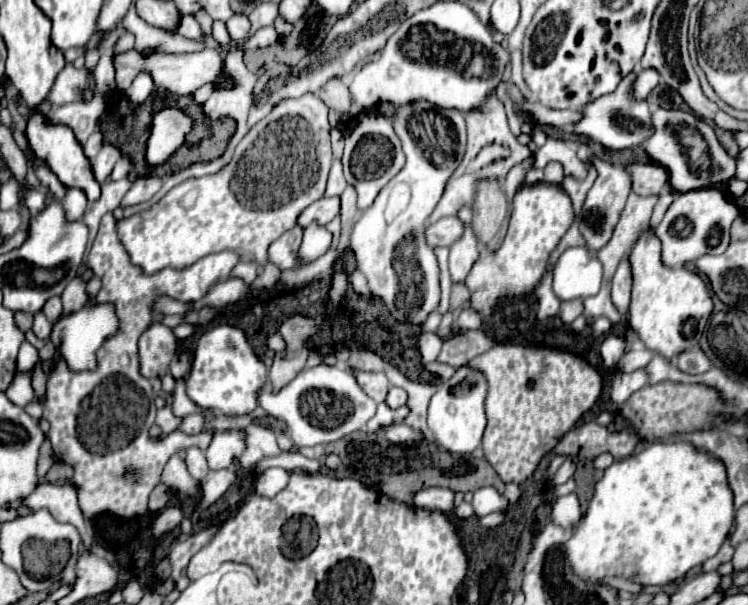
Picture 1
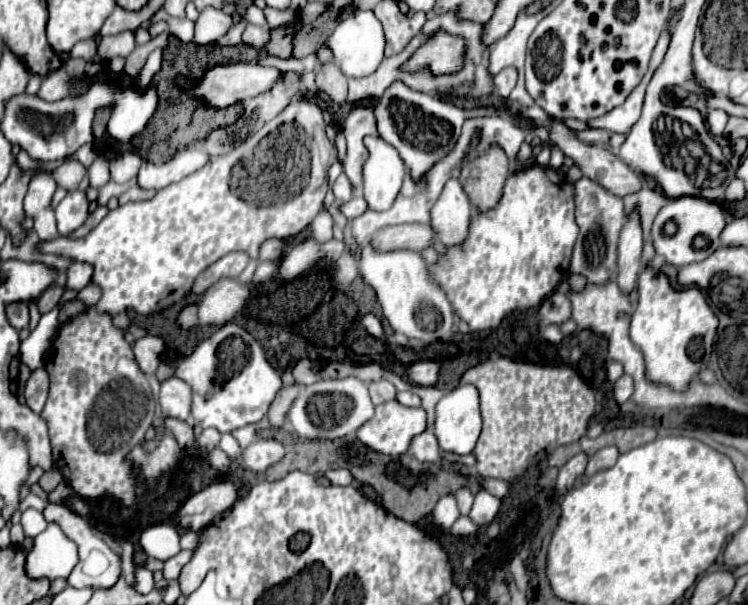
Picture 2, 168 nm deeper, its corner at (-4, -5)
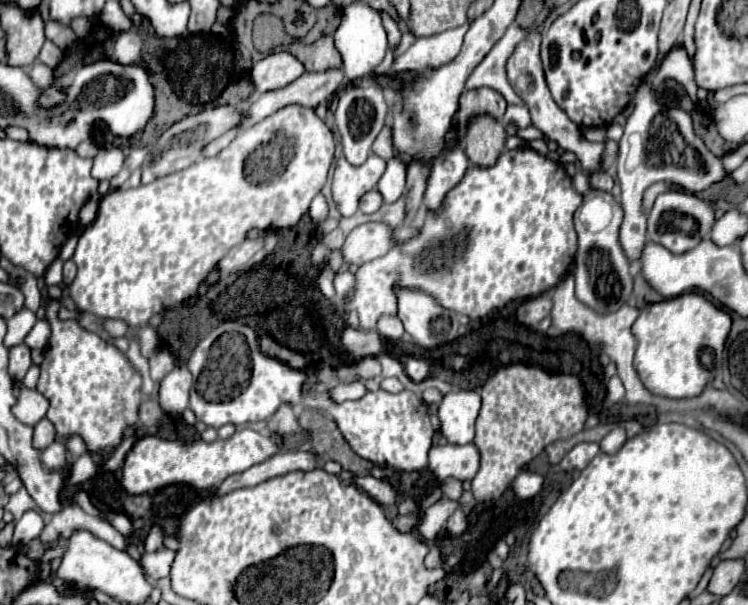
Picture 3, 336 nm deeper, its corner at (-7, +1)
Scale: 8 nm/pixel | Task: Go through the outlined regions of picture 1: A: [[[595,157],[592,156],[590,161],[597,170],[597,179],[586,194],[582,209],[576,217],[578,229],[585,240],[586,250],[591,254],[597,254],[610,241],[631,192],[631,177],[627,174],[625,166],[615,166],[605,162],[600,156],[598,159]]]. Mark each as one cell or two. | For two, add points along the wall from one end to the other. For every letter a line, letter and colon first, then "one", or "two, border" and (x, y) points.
A: one

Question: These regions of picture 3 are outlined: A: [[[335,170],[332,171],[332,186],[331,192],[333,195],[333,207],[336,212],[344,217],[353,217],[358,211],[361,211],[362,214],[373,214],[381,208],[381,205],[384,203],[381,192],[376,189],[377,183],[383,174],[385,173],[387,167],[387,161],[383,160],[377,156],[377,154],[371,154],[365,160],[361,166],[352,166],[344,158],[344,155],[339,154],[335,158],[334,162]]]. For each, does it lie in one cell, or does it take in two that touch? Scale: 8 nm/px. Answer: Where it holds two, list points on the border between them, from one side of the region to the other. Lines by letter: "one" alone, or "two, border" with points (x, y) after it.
A: two, border (375, 188), (373, 187), (360, 198), (359, 210)

